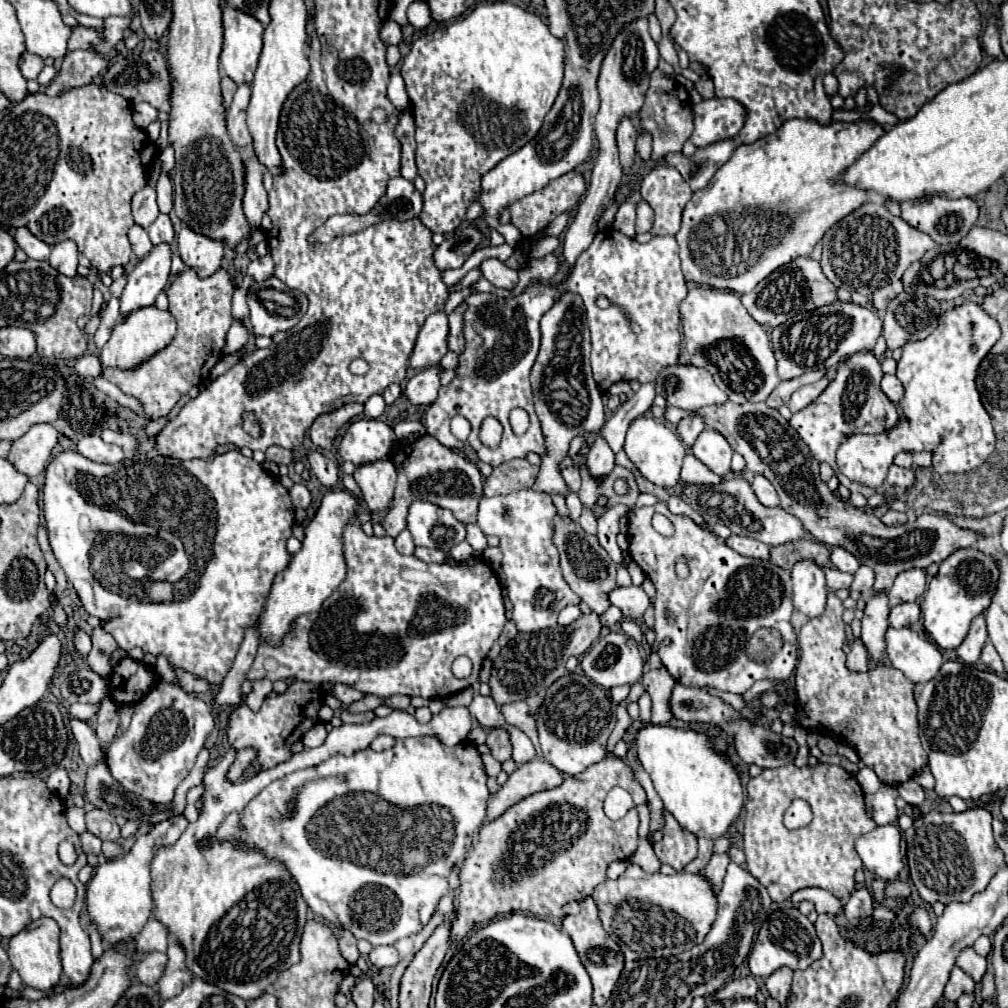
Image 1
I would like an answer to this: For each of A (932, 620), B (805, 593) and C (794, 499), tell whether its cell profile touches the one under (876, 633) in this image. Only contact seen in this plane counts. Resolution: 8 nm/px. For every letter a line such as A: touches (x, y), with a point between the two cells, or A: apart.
A: apart
B: apart
C: touches (879, 591)

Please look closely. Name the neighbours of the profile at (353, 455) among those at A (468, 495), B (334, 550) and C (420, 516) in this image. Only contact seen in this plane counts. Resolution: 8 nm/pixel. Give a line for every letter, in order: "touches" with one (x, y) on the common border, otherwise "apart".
A: touches (394, 450)
B: apart
C: apart

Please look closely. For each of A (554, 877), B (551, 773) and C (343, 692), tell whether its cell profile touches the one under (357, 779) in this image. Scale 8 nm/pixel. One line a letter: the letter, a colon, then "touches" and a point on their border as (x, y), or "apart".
A: touches (473, 839)
B: touches (486, 807)
C: apart

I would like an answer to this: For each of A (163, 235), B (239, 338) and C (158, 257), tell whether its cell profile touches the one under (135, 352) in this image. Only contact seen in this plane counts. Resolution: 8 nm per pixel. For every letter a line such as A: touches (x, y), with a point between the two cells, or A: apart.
A: apart
B: apart
C: touches (136, 308)

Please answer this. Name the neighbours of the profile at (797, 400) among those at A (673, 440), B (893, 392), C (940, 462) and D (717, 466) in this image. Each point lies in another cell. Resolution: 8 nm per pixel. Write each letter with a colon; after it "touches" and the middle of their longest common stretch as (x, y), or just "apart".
A: apart
B: apart
C: apart
D: apart

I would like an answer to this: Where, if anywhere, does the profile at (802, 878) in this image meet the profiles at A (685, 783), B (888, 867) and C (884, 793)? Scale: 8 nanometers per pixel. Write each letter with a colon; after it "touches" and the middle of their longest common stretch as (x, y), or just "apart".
A: touches (744, 801)
B: touches (856, 850)
C: touches (866, 812)

